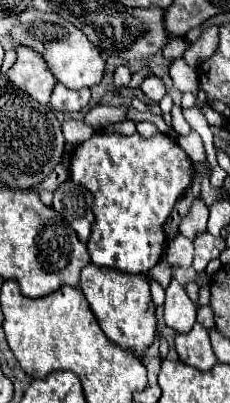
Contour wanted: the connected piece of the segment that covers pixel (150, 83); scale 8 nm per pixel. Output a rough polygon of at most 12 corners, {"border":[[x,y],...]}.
{"border":[[155,75],[141,83],[149,99],[155,101],[155,95],[167,93],[163,81]]}

